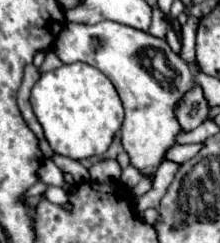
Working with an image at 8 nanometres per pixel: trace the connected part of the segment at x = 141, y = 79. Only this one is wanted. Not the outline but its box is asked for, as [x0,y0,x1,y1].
[53,19,195,181]

